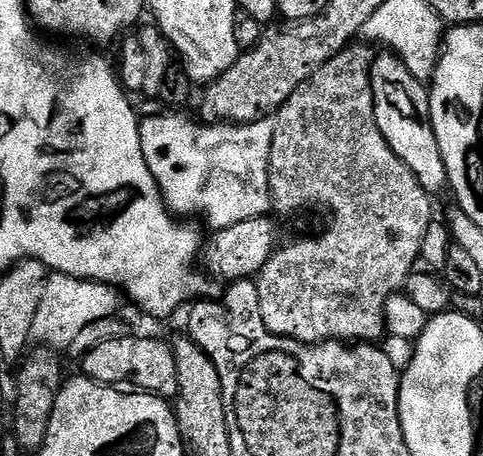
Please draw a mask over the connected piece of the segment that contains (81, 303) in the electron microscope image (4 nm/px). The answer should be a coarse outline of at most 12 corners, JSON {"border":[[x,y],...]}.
{"border":[[47,274],[31,340],[59,353],[119,314],[108,283]]}

